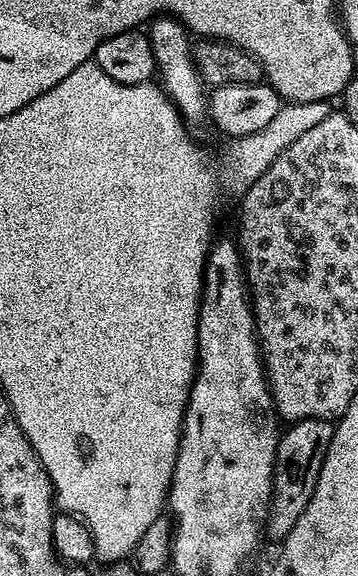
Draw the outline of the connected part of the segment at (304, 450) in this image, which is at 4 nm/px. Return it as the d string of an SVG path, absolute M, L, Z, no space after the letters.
M301 419L279 437L279 448L275 454L275 486L271 488L271 512L267 515L266 538L286 540L287 534L297 525L297 517L305 513L309 497L317 489L317 477L325 461L325 453L333 441L335 423L329 419Z

